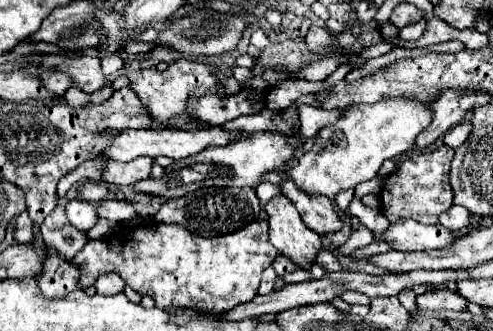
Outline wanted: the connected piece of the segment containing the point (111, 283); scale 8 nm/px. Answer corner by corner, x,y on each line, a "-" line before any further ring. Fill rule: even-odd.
109,271
105,275
99,275
99,279
95,281
95,289
97,293
101,295
115,295
115,293
121,293
125,287
123,279
119,277
117,271

